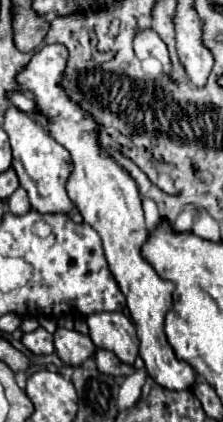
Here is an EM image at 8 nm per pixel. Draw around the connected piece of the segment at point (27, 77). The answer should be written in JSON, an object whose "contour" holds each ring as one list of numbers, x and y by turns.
{"contour":[[48,44,34,52,32,60,16,74,16,82,20,86,20,92,24,94,30,92,34,96,36,112,48,118,46,124,48,134,70,152,72,172,66,182,66,192,74,208,82,214,84,222,90,224,102,238,108,268,114,274,122,294,126,296,128,310,140,340,140,358,144,360,148,374,168,390,188,390,196,382,196,372,186,362,176,358,162,326,166,310,170,310,170,294,174,286,158,278,158,274,154,274,154,270,150,270,150,266,142,262,142,254,138,254,138,246,146,242,146,224,138,186,134,178,112,156,102,154,102,146,98,140,102,126,94,120,94,116,88,110,72,102,70,96,66,94,62,86,66,62,68,62,66,46]]}

